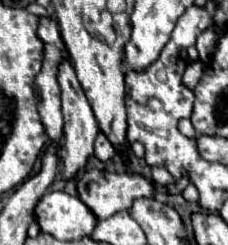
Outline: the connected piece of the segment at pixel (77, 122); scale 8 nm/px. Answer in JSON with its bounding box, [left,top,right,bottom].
[57,58,99,178]

